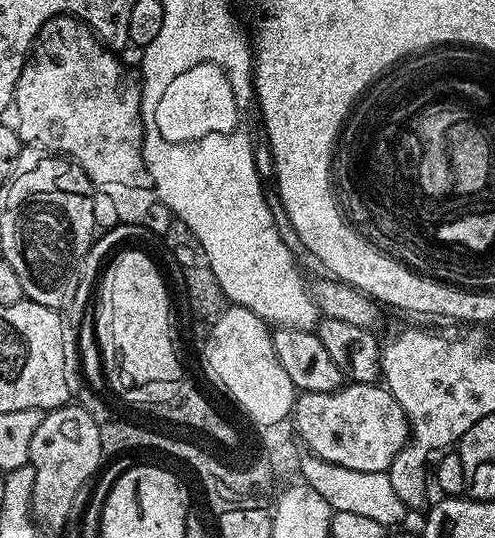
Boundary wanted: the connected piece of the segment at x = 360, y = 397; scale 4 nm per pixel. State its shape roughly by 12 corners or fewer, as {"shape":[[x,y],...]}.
{"shape":[[383,384],[300,393],[311,456],[387,473],[408,416]]}

